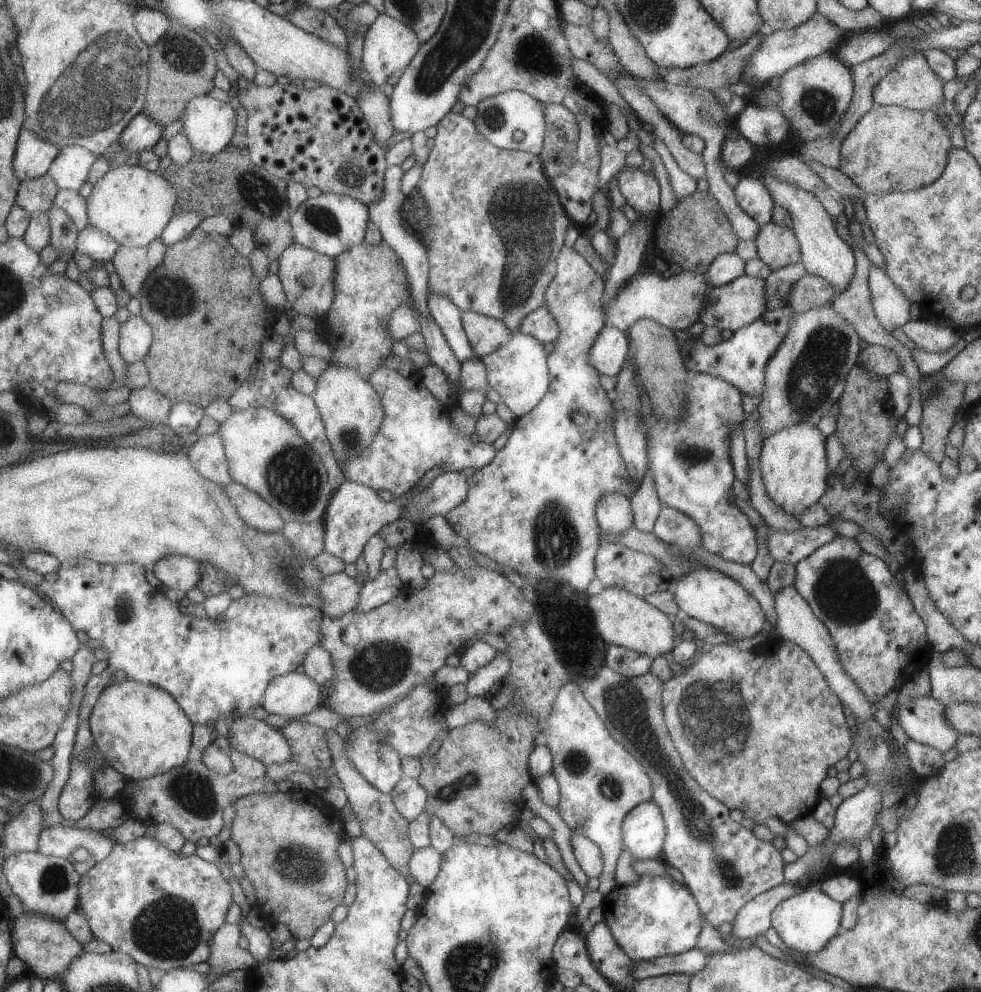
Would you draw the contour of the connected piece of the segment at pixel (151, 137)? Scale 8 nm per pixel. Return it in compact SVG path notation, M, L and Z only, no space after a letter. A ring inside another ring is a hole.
M142 112L126 126L120 134L119 142L122 148L126 148L129 152L139 153L152 149L162 139L164 130L164 127Z

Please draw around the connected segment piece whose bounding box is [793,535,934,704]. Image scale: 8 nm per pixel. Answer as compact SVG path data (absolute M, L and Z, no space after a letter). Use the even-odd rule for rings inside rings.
M839 535L795 565L796 581L793 586L829 631L841 666L871 704L894 688L902 688L917 671L927 667L934 654L923 619L916 613L903 583L896 580L888 565L883 559L863 552L855 539Z

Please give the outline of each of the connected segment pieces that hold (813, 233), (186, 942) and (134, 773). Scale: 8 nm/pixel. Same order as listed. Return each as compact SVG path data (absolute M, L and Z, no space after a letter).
M764 174L763 184L770 192L775 204L789 212L794 235L799 241L802 254L801 262L810 275L818 276L831 284L835 292L845 292L856 273L855 253L835 230L835 222L818 198L807 191L798 189L789 183L778 181L772 174Z
M147 835L136 838L132 842L126 842L126 844L116 843L110 855L105 860L102 860L102 862L92 866L86 874L81 876L78 884L77 908L82 911L86 921L88 921L90 931L92 931L94 938L98 941L108 943L112 947L112 951L128 954L138 965L155 967L162 973L173 969L189 969L195 964L208 961L208 958L211 956L211 941L214 939L214 934L225 924L225 917L232 904L231 886L214 864L204 861L196 854L184 856L179 852L176 853L168 850L165 845L160 844L160 842Z
M130 680L108 684L89 722L97 748L126 781L138 783L168 773L194 755L192 722L171 695L153 685Z

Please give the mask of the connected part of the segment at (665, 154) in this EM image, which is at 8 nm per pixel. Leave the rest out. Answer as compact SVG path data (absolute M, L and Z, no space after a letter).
M653 132L653 148L658 152L668 175L670 175L670 185L674 197L680 201L684 198L690 197L694 192L697 192L697 181L689 176L684 170L680 169L680 166L676 163L676 160L672 157L670 150L666 147L663 140Z

